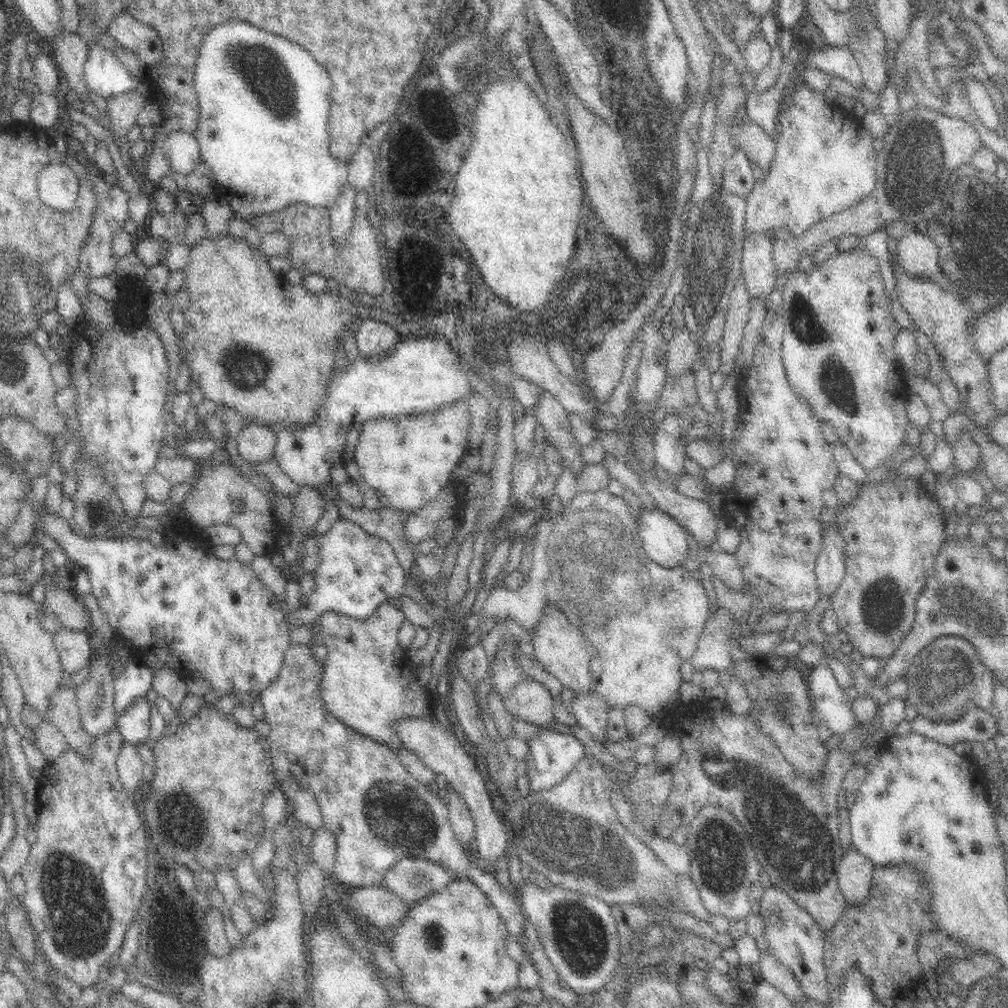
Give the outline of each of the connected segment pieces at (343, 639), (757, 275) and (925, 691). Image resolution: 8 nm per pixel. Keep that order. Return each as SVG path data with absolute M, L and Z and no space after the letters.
M386 604L367 620L353 620L328 612L319 620L320 642L326 647L320 678L320 697L339 721L367 738L400 748L392 722L406 716L431 714L428 693L418 685L418 671L398 642L400 626L406 621L399 606Z
M748 232L743 236L741 274L750 298L766 298L773 291L776 271L772 261L772 234Z
M943 636L936 639L918 658L908 664L899 678L908 681L908 694L904 702L916 709L917 716L936 724L961 719L969 710L980 709L991 714L995 686L992 671L977 658L972 644L960 636Z

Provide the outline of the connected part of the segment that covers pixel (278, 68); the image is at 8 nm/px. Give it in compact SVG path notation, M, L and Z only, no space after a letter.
M226 20L226 22L212 28L200 43L199 59L196 60L192 84L198 101L198 122L196 122L196 130L191 134L196 137L199 146L200 162L210 167L210 171L214 175L216 197L222 198L224 202L228 203L228 207L234 216L241 219L260 217L267 213L282 210L294 202L303 202L312 207L327 206L329 208L334 204L340 186L347 182L346 171L344 166L338 166L340 162L330 154L330 146L328 146L327 120L331 109L328 98L328 88L330 88L328 76L324 68L321 68L320 64L306 50L302 50L298 44L294 44L286 38L260 32L258 28L254 28L246 22Z

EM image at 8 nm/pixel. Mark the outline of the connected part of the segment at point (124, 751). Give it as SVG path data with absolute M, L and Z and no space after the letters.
M124 743L117 758L117 770L120 782L128 793L135 794L142 786L144 768L146 764L138 749L134 745Z

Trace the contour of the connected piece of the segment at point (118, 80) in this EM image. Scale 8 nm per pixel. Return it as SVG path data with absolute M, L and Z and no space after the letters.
M92 42L83 68L89 90L103 98L106 104L111 98L128 91L145 92L147 86L140 77L133 78L131 69L126 69L112 52L98 47L98 44Z

